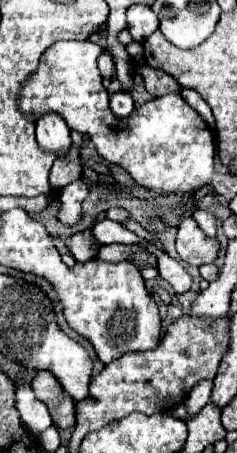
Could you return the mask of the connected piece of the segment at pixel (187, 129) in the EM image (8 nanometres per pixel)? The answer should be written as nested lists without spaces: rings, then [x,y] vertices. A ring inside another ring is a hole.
[[[60,40],[60,42],[52,44],[50,48],[46,48],[46,52],[40,56],[40,64],[38,64],[36,72],[30,74],[30,78],[26,78],[26,82],[20,88],[18,110],[28,116],[32,114],[34,120],[42,118],[48,112],[60,114],[66,120],[70,130],[78,130],[80,134],[90,136],[90,140],[96,144],[96,150],[100,156],[126,168],[140,186],[146,186],[160,194],[192,192],[192,190],[202,188],[204,184],[210,184],[212,176],[216,174],[214,172],[214,138],[212,138],[206,122],[202,120],[202,116],[194,108],[190,108],[182,100],[180,94],[174,92],[174,94],[166,94],[166,96],[146,102],[144,106],[134,110],[128,118],[116,118],[110,112],[108,92],[102,86],[102,76],[96,66],[96,60],[100,54],[102,54],[102,46],[98,46],[90,40],[84,40],[84,42]]]

